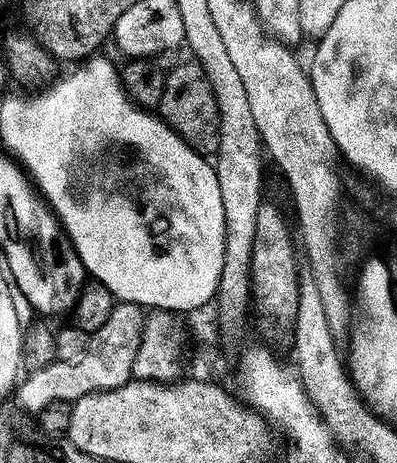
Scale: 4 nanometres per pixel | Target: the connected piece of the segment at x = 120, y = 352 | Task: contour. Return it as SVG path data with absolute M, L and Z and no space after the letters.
M113 303L112 313L110 314L110 318L106 318L105 325L89 335L88 349L86 350L86 354L82 354L80 361L67 364L61 360L56 360L55 363L43 367L42 370L27 373L19 381L16 399L18 398L20 402L21 410L38 414L46 406L50 406L59 400L74 402L91 392L105 392L111 388L127 384L129 380L133 379L132 367L134 366L134 358L138 354L138 342L142 338L145 315L145 309L141 308L138 304Z

